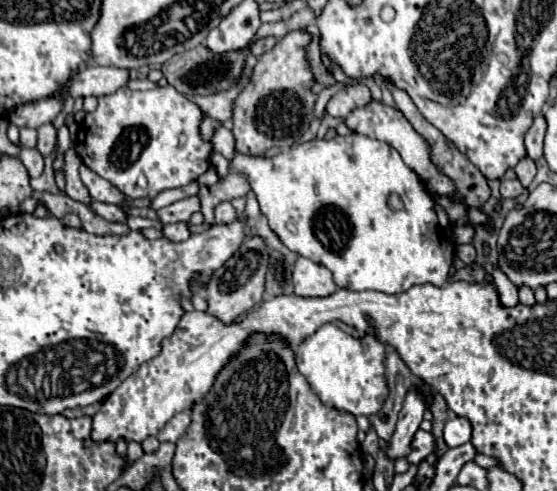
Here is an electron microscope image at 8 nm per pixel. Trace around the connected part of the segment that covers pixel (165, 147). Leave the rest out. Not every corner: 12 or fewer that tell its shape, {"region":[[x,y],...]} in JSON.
{"region":[[170,85],[120,87],[74,149],[126,197],[212,165],[200,107]]}

